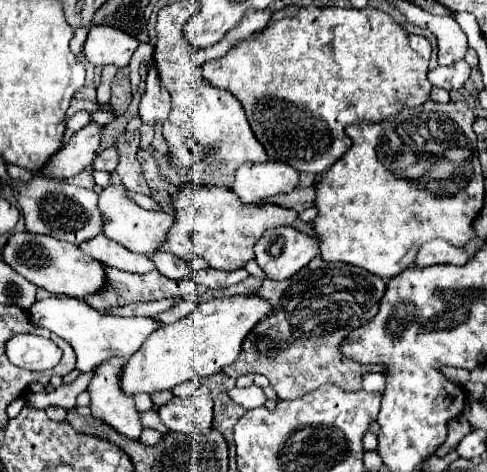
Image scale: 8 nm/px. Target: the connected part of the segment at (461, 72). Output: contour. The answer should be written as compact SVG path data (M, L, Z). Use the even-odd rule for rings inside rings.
M461 60L457 64L451 66L437 66L435 70L429 72L429 82L437 88L445 88L445 90L457 90L463 88L465 82L471 76L471 66Z

